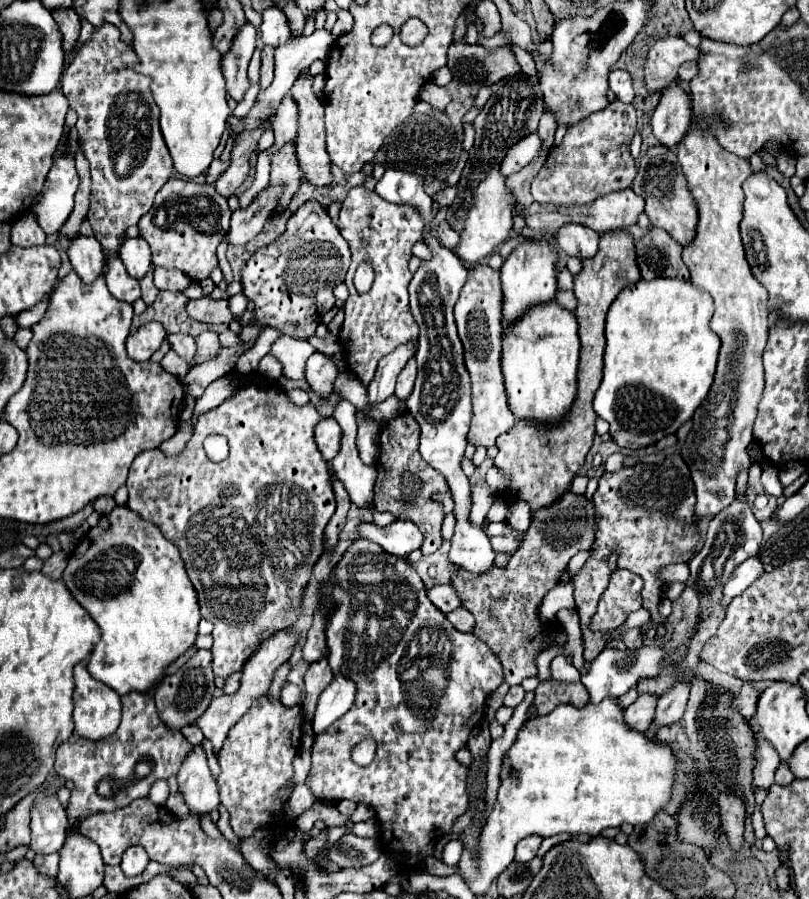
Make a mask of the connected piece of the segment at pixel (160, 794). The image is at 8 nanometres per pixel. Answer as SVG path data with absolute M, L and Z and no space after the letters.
M156 781L150 789L150 795L148 795L150 801L154 801L156 805L164 805L166 799L168 799L168 783L166 781Z

